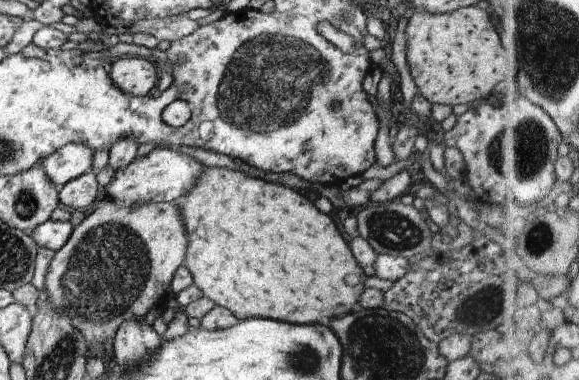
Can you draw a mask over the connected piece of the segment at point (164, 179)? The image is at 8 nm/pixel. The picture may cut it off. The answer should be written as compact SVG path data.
M156 147L146 157L135 158L126 169L116 171L116 176L106 187L106 191L110 200L128 207L145 203L176 202L197 184L197 179L204 170L205 166L192 156L169 147Z

